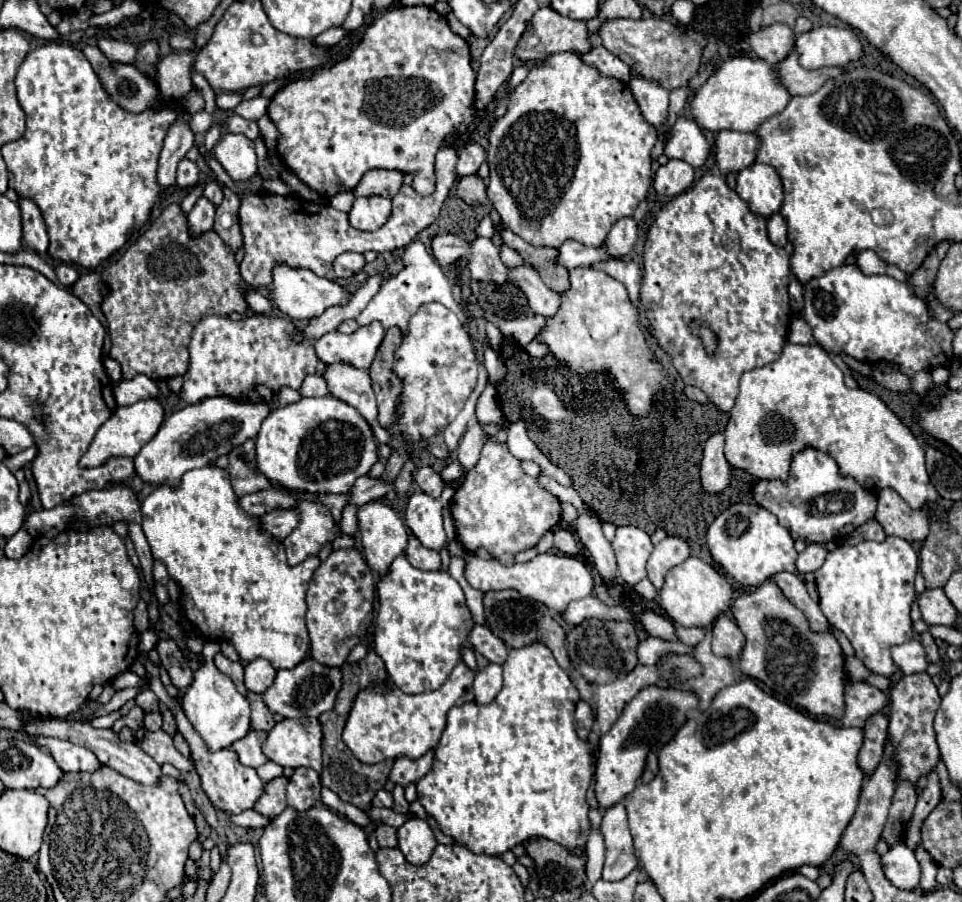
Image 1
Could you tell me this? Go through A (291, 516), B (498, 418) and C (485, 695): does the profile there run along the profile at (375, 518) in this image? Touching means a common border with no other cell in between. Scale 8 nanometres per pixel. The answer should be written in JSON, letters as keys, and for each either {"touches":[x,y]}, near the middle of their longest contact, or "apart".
{"A":"apart","B":"apart","C":"apart"}

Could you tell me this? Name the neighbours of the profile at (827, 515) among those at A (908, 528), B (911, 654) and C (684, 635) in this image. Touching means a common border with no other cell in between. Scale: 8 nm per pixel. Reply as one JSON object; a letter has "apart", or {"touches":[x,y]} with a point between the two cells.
{"A":{"touches":[876,505]},"B":"apart","C":"apart"}

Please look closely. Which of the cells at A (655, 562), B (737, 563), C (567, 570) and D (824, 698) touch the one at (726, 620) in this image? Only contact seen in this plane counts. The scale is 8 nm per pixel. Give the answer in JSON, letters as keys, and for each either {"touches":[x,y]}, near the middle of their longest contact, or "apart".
{"A":"apart","B":"apart","C":"apart","D":{"touches":[741,633]}}

